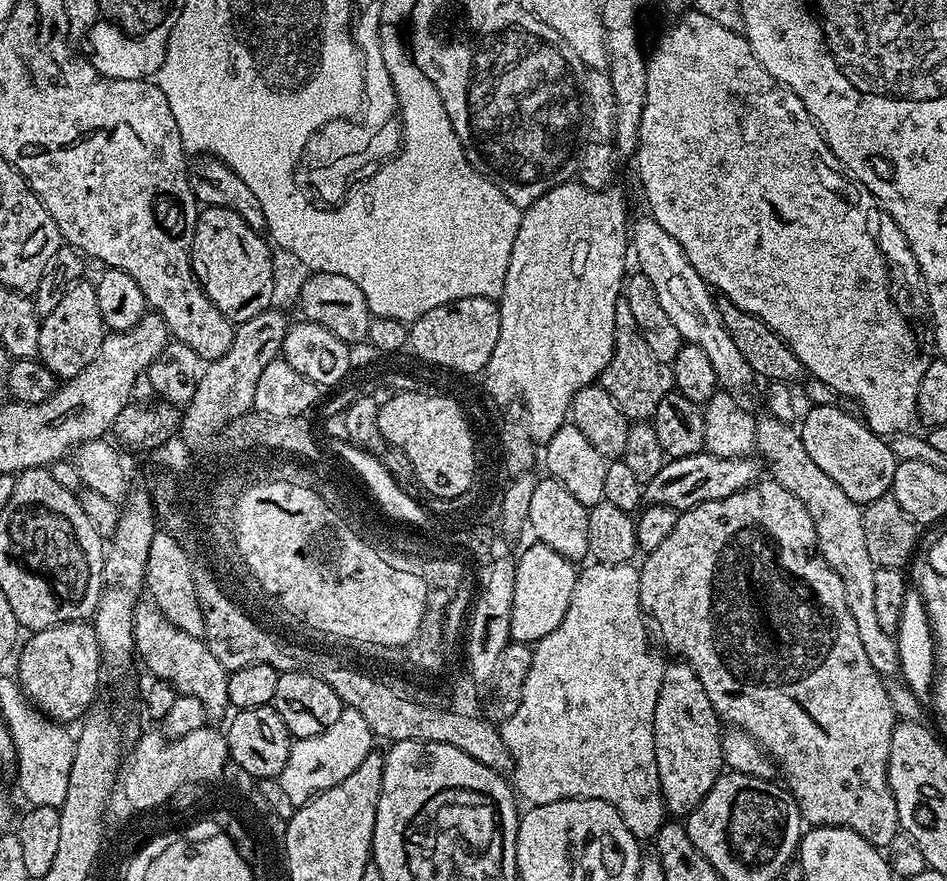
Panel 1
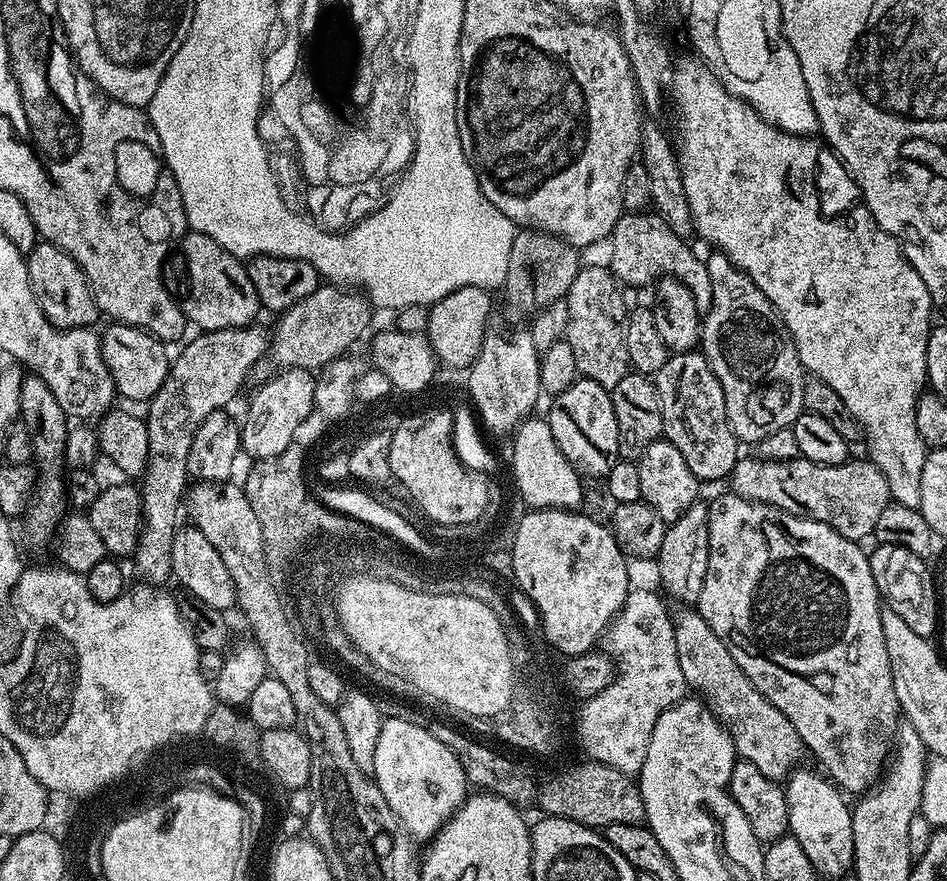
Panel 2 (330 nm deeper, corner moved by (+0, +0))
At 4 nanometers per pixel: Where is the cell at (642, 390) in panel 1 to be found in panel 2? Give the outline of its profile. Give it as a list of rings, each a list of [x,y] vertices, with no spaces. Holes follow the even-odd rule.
[[[592,264],[589,266],[589,268],[584,266],[579,269],[577,277],[574,278],[573,285],[570,286],[566,295],[566,303],[568,302],[568,328],[566,324],[566,339],[568,341],[568,345],[570,346],[570,350],[574,350],[574,362],[576,363],[577,373],[579,373],[583,379],[598,382],[600,385],[602,385],[602,387],[609,390],[614,389],[614,387],[618,385],[618,382],[621,382],[622,378],[626,378],[630,372],[630,365],[628,362],[628,343],[626,342],[630,304],[627,304],[627,302],[624,301],[623,291],[625,291],[625,289],[622,287],[621,282],[617,280],[616,276],[608,266],[602,266],[602,268],[599,268],[598,265]]]

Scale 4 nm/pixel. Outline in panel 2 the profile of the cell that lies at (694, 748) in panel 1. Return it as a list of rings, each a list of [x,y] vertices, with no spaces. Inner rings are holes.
[[[697,502],[682,514],[682,518],[668,524],[662,538],[662,550],[654,558],[656,572],[660,575],[659,587],[673,596],[681,605],[695,605],[706,582],[706,562],[710,558],[710,530],[708,529],[708,504]]]

